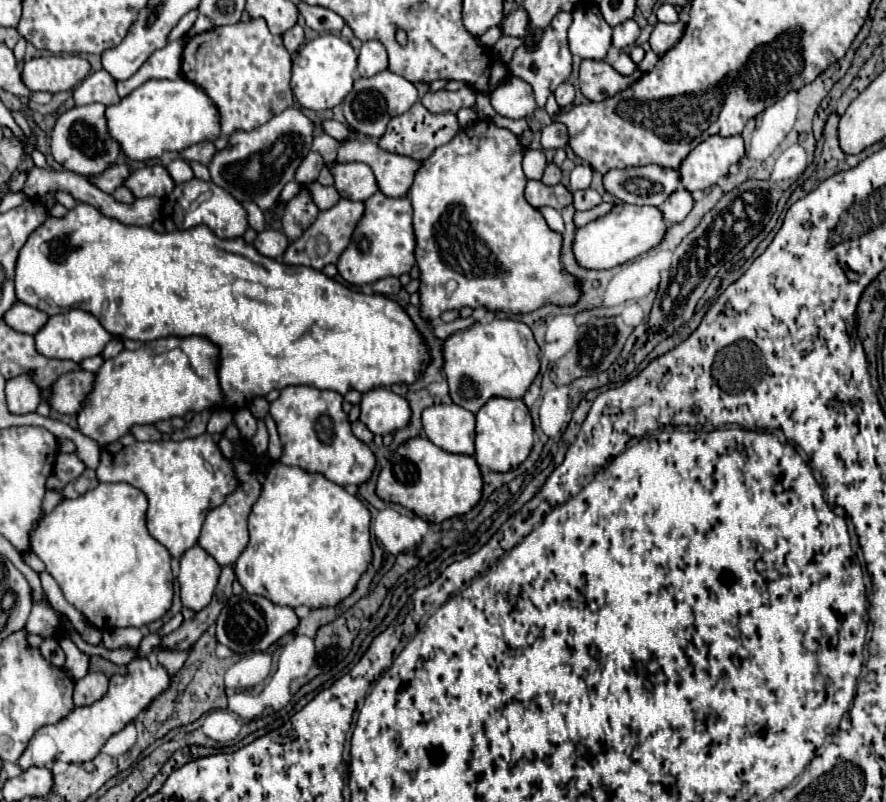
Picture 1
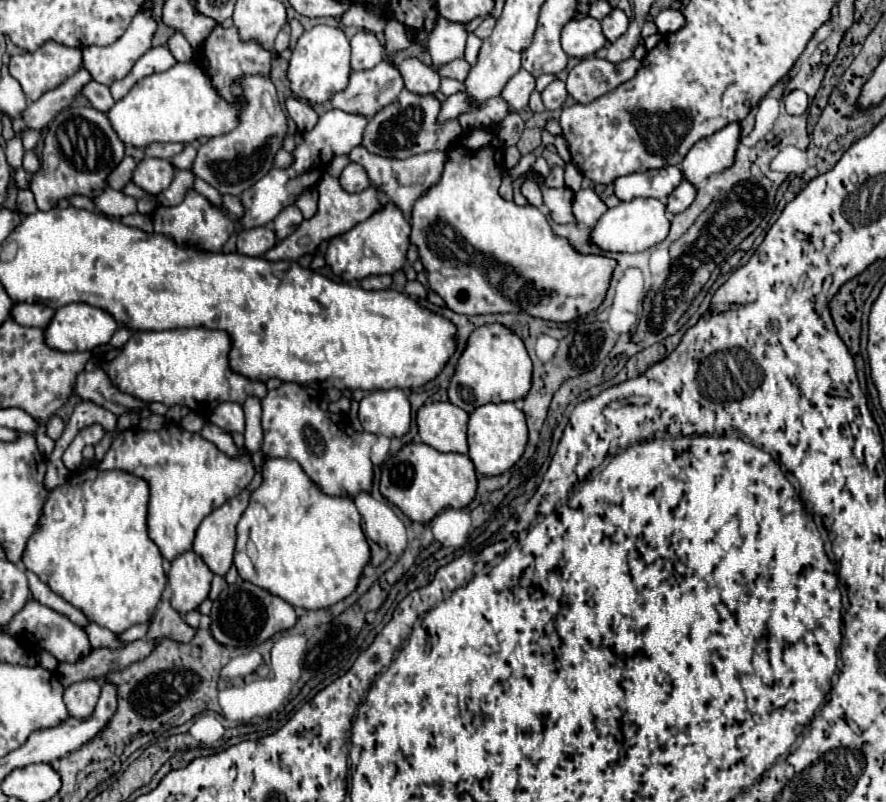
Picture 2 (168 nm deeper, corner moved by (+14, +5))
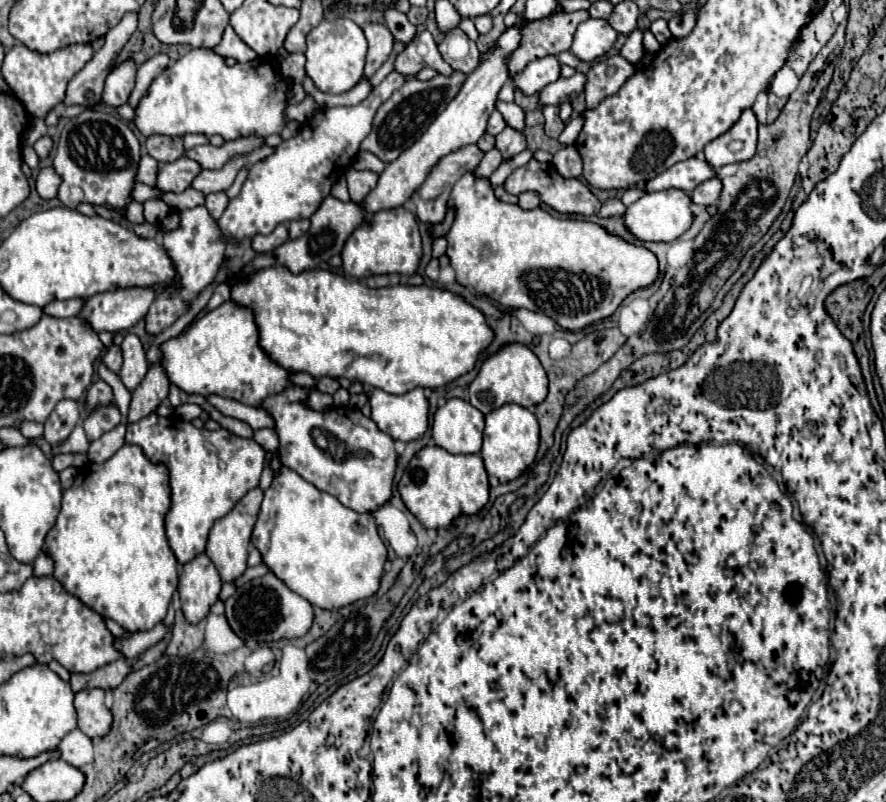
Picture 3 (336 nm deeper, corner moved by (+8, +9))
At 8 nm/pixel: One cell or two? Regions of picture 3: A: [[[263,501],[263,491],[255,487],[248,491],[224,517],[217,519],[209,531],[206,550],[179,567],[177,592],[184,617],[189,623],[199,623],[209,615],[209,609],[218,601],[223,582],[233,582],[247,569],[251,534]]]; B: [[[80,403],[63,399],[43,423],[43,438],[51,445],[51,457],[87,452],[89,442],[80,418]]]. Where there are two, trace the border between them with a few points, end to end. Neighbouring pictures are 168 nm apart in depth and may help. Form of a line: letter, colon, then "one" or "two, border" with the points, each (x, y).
A: two, border (205, 552), (215, 567), (222, 582)
B: two, border (80, 421), (64, 440), (51, 445)

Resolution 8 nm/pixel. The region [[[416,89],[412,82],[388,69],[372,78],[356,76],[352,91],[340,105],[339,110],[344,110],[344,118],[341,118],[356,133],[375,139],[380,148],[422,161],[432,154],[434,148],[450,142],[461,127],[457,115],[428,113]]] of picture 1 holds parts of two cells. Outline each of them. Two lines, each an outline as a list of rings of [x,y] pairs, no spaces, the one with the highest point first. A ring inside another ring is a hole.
[[[388,69],[379,72],[372,78],[356,76],[352,91],[345,96],[340,105],[339,110],[344,110],[344,118],[341,118],[356,133],[364,134],[375,140],[380,139],[392,118],[404,114],[414,103],[420,100],[416,89],[412,82],[390,72]]]
[[[419,100],[414,103],[407,112],[392,118],[392,120],[388,122],[382,137],[376,141],[380,148],[388,152],[407,156],[416,161],[422,161],[428,158],[429,154],[432,154],[434,148],[450,142],[450,140],[458,134],[459,130],[461,130],[461,127],[458,123],[457,115],[451,113],[428,113],[428,110],[424,108]]]

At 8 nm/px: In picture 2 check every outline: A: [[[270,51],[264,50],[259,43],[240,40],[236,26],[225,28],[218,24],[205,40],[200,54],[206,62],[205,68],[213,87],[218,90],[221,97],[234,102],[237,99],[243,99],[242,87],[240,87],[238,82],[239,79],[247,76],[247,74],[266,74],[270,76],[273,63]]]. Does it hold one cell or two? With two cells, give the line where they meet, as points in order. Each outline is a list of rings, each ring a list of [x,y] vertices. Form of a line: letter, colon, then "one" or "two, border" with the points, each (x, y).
A: one

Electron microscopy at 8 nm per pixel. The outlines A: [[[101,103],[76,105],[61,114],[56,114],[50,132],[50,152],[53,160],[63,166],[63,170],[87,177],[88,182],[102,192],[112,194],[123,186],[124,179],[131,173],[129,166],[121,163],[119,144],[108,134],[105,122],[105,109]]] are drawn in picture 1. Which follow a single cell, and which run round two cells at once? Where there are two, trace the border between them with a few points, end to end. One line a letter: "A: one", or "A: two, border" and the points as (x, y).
A: two, border (120, 162), (114, 162), (99, 174), (87, 177)

